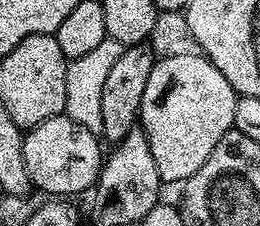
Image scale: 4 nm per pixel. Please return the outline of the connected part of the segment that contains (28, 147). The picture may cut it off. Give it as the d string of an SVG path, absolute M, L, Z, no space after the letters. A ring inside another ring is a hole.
M66 113L30 127L23 135L23 151L32 187L51 194L47 196L71 196L67 194L83 194L90 186L92 189L98 183L105 161L99 137L96 131L77 124L77 120L67 117Z

